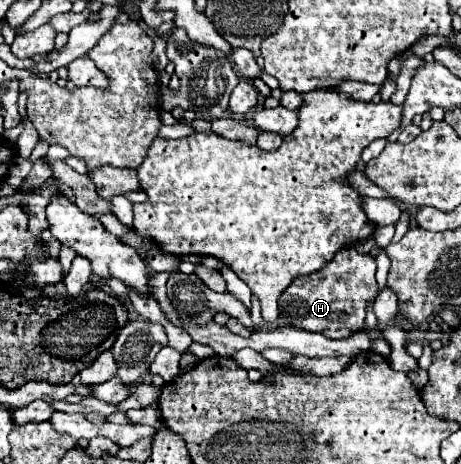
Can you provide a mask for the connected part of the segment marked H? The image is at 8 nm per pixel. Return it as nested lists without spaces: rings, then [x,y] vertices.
[[[340,249],[320,271],[314,271],[314,275],[296,277],[284,289],[278,299],[280,317],[292,327],[316,331],[330,339],[350,337],[364,329],[366,307],[378,293],[374,273],[376,261],[372,255],[364,255],[354,249]]]

